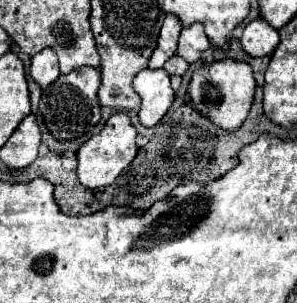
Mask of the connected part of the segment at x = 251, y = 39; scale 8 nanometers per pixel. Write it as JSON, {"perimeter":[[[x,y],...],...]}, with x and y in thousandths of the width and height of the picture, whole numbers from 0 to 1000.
{"perimeter":[[[859,63],[818,96],[811,155],[845,188],[912,182],[933,149],[939,149],[939,109],[919,89],[906,89],[886,63]]]}

